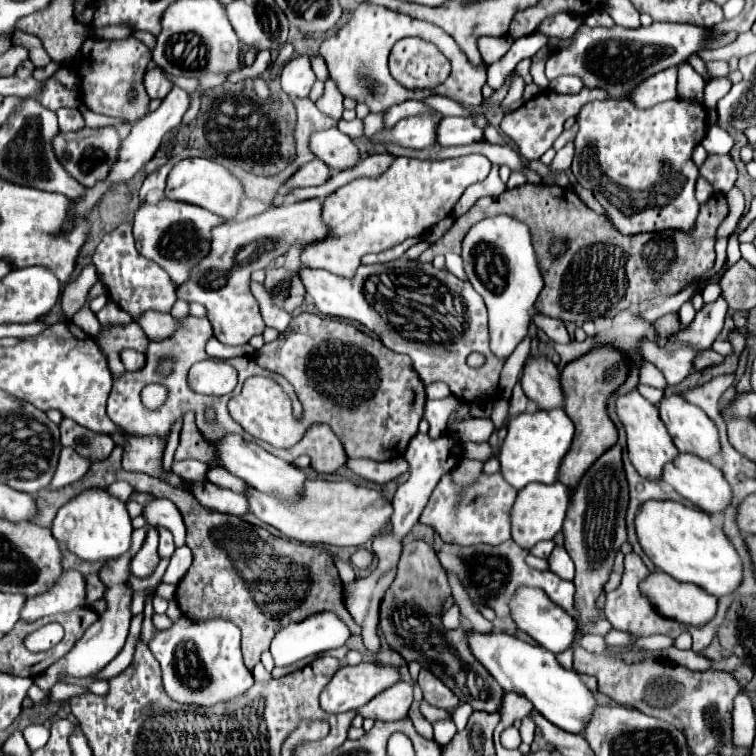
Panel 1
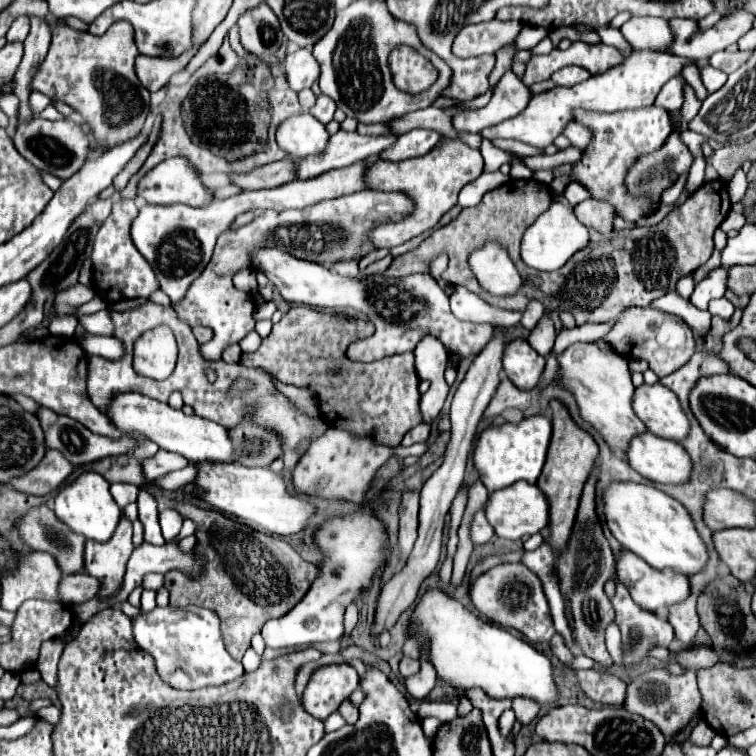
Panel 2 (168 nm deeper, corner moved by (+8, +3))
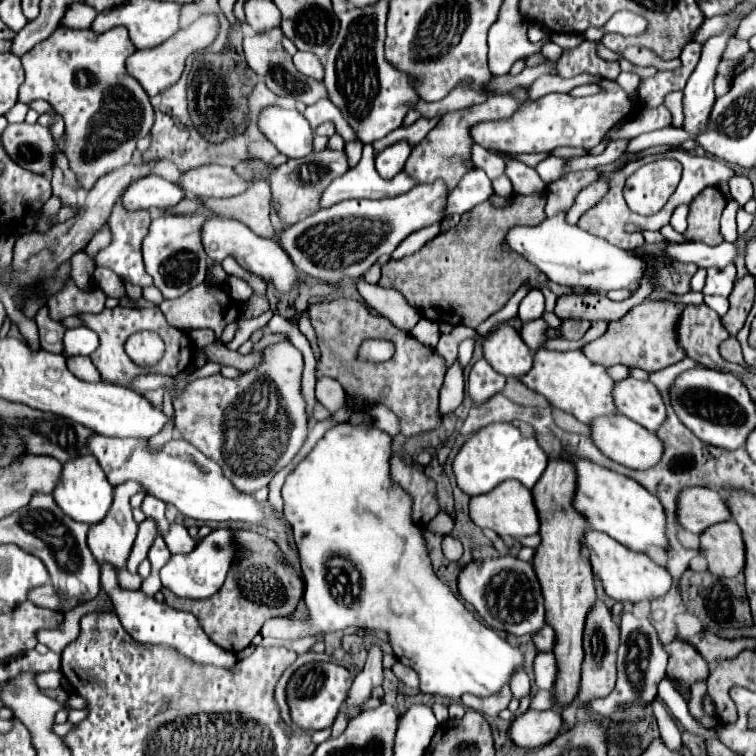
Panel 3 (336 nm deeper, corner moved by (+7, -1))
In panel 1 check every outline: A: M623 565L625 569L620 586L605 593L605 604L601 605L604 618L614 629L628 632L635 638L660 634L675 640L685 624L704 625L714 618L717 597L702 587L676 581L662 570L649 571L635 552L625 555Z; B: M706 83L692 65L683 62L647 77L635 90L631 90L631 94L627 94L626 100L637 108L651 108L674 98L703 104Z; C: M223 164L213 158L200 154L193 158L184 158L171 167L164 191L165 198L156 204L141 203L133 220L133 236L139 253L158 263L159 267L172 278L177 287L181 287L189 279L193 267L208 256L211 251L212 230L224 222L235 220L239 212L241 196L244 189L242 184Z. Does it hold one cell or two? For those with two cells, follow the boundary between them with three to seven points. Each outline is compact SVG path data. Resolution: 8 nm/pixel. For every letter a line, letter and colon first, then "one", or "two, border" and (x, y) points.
A: two, border (651, 572), (638, 584), (639, 590), (660, 614), (668, 618), (674, 618), (683, 625)
B: two, border (679, 65), (675, 89), (677, 97)
C: two, border (165, 198), (196, 204), (217, 214), (225, 221)

